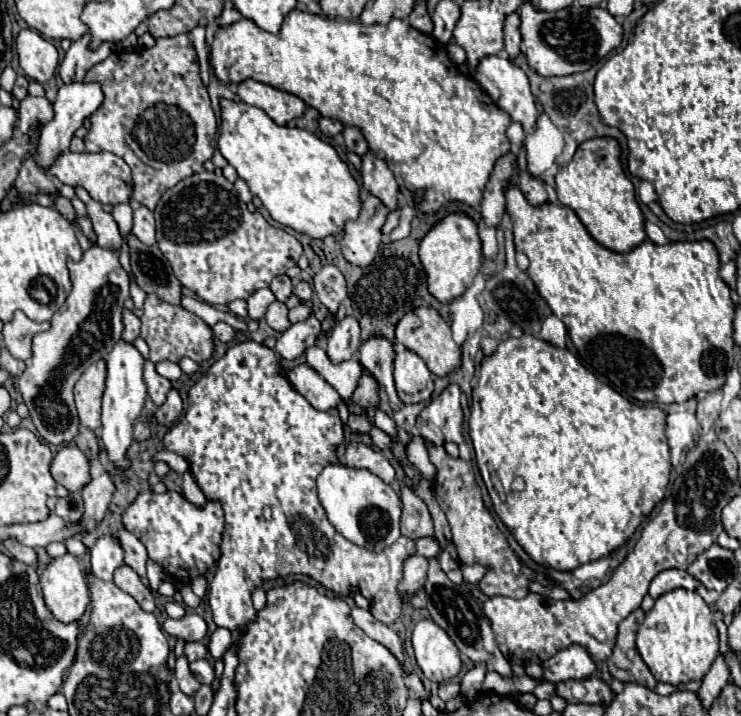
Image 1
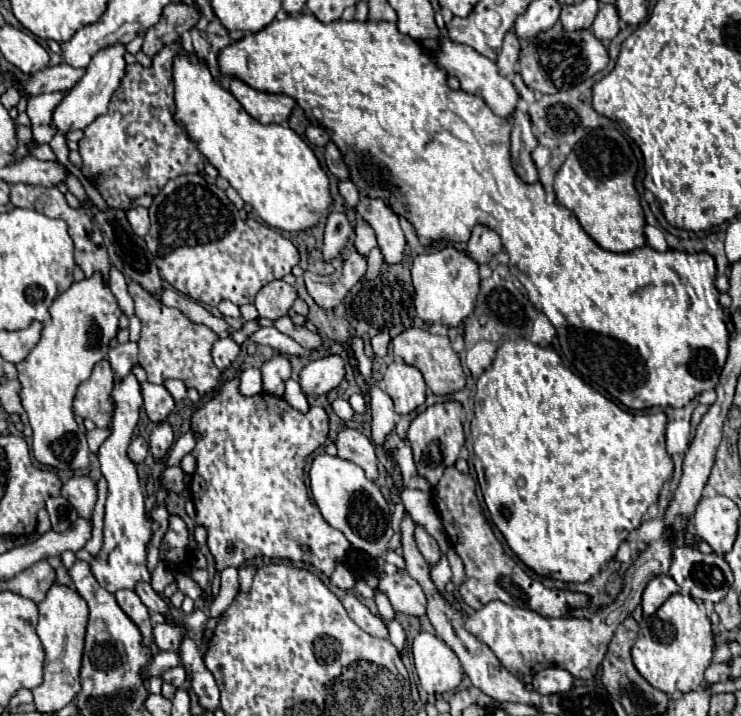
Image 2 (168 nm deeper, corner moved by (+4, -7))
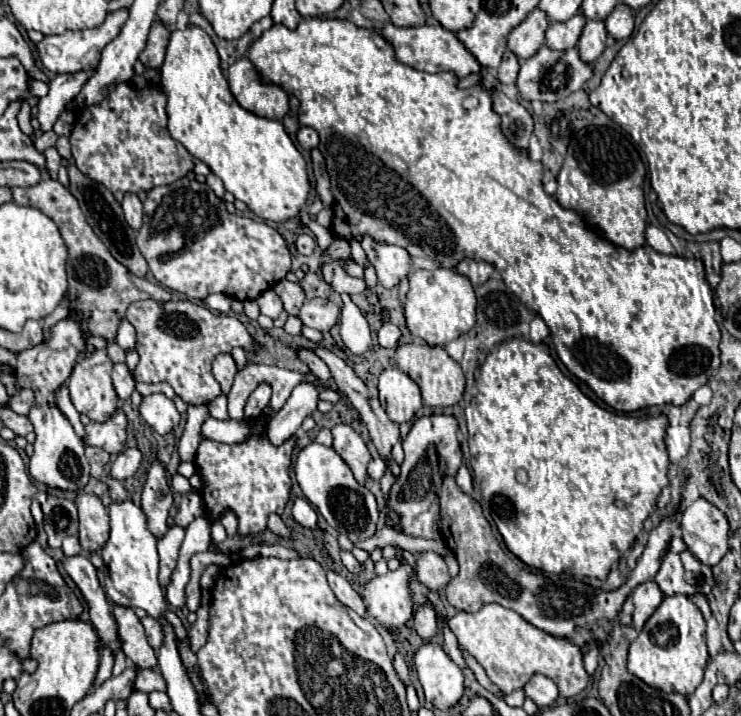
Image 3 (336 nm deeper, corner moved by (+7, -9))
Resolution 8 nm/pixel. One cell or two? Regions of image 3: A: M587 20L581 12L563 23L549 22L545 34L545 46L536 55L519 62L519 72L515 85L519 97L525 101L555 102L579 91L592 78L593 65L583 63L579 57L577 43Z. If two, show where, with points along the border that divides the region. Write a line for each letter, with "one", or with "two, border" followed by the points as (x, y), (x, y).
A: two, border (544, 46), (554, 50), (563, 50), (574, 45), (576, 46)

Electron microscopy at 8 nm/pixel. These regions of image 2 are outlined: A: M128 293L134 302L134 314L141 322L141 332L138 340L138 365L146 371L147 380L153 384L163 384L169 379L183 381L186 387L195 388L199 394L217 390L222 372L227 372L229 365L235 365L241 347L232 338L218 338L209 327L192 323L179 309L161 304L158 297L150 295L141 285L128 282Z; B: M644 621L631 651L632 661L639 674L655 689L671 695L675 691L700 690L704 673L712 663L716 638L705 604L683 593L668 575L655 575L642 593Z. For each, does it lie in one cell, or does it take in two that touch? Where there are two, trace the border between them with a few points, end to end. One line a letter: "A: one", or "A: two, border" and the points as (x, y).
A: two, border (218, 338), (212, 343), (211, 355), (212, 362), (221, 372)
B: two, border (682, 593), (674, 592), (650, 615), (644, 618)

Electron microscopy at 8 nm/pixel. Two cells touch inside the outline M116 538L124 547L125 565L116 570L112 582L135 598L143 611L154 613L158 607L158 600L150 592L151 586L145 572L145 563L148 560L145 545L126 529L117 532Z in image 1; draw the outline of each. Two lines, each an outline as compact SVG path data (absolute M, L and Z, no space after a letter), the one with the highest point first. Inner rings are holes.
M122 529L116 533L116 538L119 539L119 542L122 547L124 547L124 560L125 564L132 568L134 573L138 574L141 583L143 583L146 588L151 589L149 586L149 580L146 574L145 563L148 560L148 553L145 545L135 537L129 530Z
M127 564L120 567L114 573L113 581L115 585L121 588L123 592L135 598L138 602L138 606L145 612L154 613L158 607L158 600L153 597L150 589L141 583L138 574L134 573L132 568Z

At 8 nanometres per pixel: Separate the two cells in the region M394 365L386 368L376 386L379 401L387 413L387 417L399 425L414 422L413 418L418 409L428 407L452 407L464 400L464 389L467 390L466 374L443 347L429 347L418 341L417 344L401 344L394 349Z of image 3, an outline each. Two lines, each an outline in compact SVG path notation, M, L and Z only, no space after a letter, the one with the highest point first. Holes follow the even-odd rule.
M418 341L417 344L401 344L394 349L394 365L409 375L420 388L423 406L428 407L452 407L460 400L464 400L464 389L467 390L466 374L461 365L457 363L443 347L429 347L426 343Z
M396 365L379 375L376 391L387 417L396 425L414 422L414 415L424 407L418 384Z

